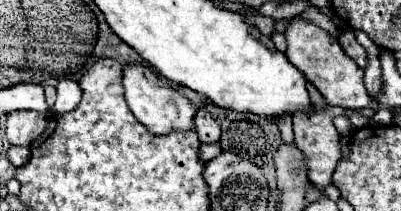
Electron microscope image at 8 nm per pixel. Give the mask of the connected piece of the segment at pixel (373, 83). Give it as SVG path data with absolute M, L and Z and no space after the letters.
M354 30L358 42L365 48L368 54L368 64L366 64L366 90L368 92L382 92L382 68L379 61L379 48L360 30Z

